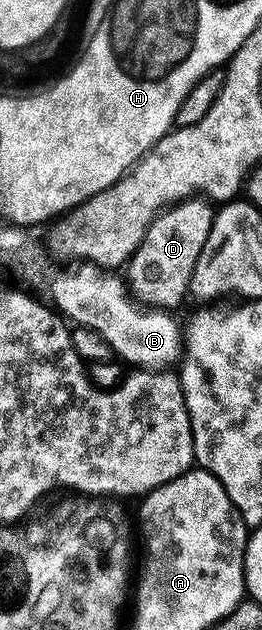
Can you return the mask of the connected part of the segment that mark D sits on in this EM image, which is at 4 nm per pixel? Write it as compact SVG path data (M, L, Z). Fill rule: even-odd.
M201 197L192 198L178 205L169 207L158 215L158 219L150 225L140 248L135 252L128 263L130 278L128 285L130 293L142 303L156 310L167 312L177 311L182 301L187 301L192 284L192 276L196 272L196 264L200 260L200 252L204 252L204 244L208 244L208 236L212 233L212 224L216 210L209 201Z

